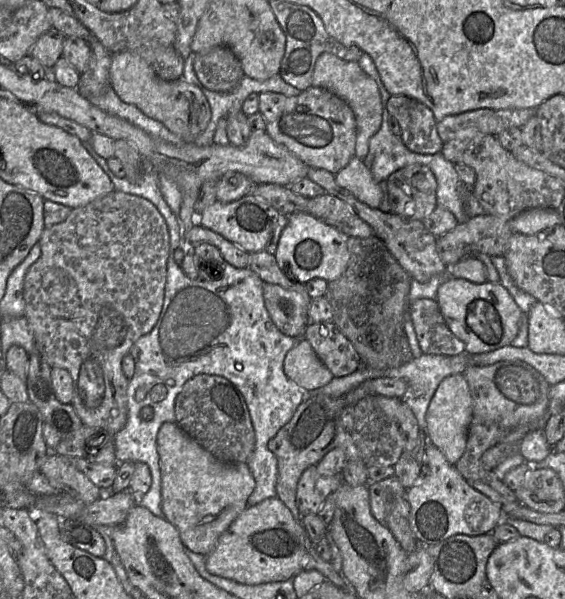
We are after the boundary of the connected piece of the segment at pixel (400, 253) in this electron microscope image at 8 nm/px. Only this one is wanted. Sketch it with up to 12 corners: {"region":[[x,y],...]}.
{"region":[[335,174],[307,177],[344,201],[373,229],[413,279],[447,266],[421,220],[371,208],[339,186]]}

